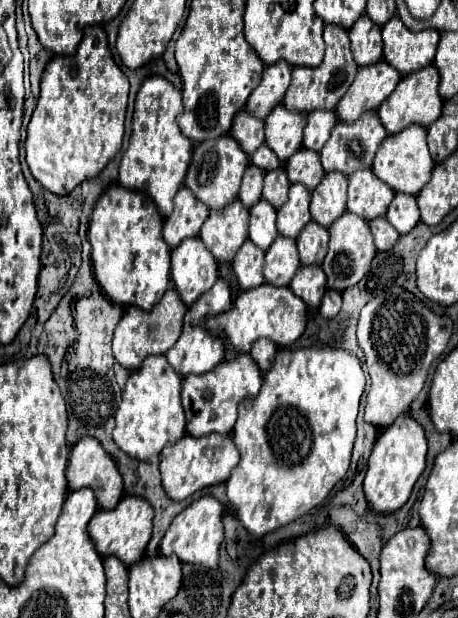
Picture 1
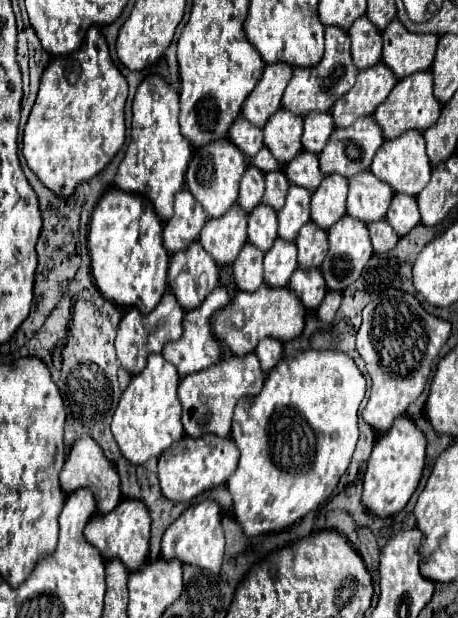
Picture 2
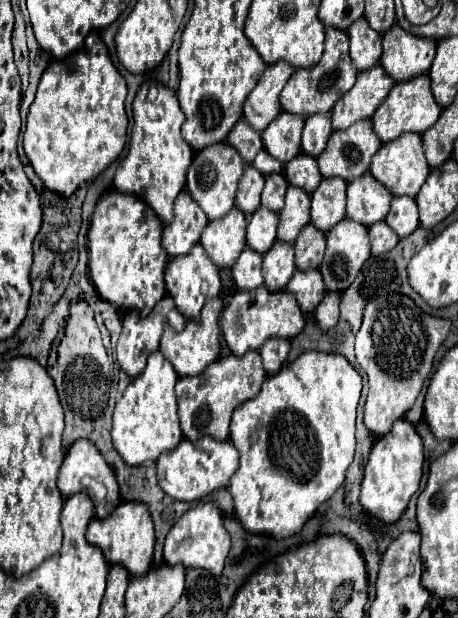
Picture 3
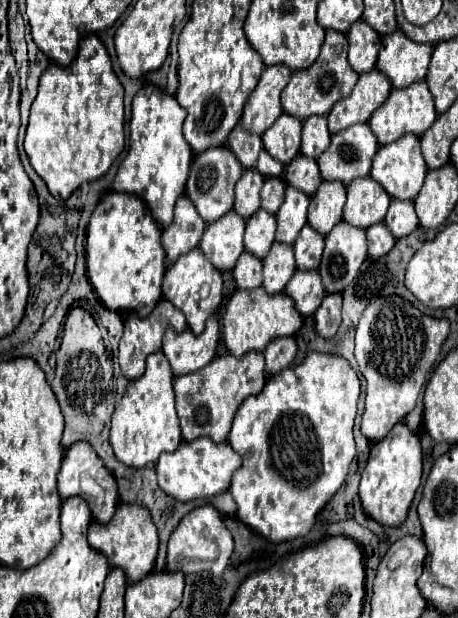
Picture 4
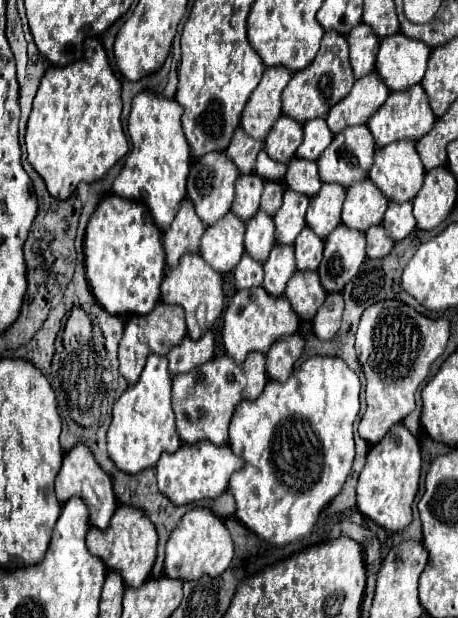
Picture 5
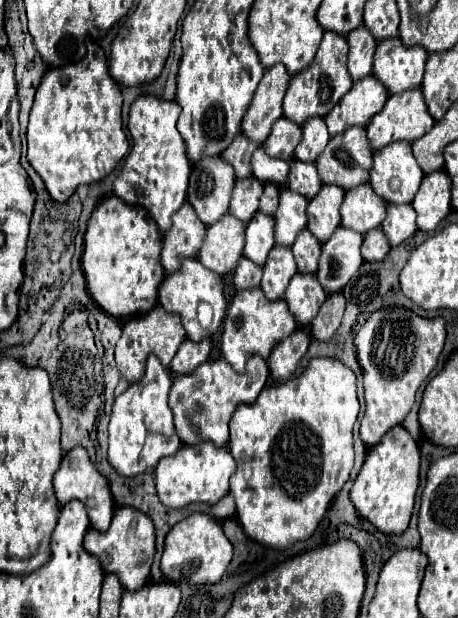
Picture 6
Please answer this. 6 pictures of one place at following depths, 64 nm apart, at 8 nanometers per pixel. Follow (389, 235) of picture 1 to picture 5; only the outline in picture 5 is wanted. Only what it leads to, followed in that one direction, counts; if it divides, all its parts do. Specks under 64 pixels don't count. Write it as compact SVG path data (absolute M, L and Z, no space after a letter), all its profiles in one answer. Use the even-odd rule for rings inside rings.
M380 224L366 230L366 240L368 240L368 246L366 246L368 258L384 258L394 246L392 238L388 236L388 232Z

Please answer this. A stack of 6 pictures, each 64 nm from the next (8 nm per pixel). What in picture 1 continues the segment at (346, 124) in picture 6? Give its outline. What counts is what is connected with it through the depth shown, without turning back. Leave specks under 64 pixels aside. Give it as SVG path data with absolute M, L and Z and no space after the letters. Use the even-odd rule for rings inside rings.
M384 60L360 68L348 96L340 100L336 116L344 122L354 122L362 112L378 110L380 104L398 86L400 78L402 74Z

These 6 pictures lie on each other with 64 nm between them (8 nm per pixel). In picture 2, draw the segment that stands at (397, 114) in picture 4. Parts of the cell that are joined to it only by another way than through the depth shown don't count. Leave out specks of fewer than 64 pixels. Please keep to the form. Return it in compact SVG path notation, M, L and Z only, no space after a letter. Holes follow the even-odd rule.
M432 70L416 72L416 74L410 74L408 78L398 80L396 88L390 92L390 96L374 112L374 120L380 124L380 128L384 132L384 138L392 140L392 138L400 136L402 132L414 130L414 128L416 130L426 130L426 128L430 128L438 120L442 104L434 98L432 88L434 88Z

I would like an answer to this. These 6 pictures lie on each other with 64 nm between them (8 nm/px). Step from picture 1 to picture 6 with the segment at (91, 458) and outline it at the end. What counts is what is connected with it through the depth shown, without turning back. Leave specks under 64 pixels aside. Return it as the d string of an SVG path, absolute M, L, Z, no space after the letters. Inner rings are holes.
M76 446L76 448L72 448L64 456L64 462L60 464L60 470L54 474L54 494L56 494L56 498L58 498L58 502L62 506L66 502L70 502L70 500L76 500L76 498L80 502L84 502L84 506L88 510L88 518L90 518L92 528L96 528L100 532L108 530L112 514L114 514L114 500L112 500L108 482L104 480L104 476L100 476L100 472L96 470L96 466L92 464L86 448Z

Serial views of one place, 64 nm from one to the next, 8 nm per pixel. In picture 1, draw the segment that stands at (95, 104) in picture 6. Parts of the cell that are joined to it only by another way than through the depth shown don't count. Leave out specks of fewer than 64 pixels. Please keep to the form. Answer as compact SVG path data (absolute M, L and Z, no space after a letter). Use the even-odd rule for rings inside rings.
M100 24L88 26L84 30L84 38L78 44L78 50L72 56L54 56L42 74L42 92L28 124L26 136L26 162L34 174L34 178L52 194L66 196L78 184L88 178L98 176L106 164L120 152L124 138L124 116L128 106L130 84L124 72L114 62L108 50L108 38Z

